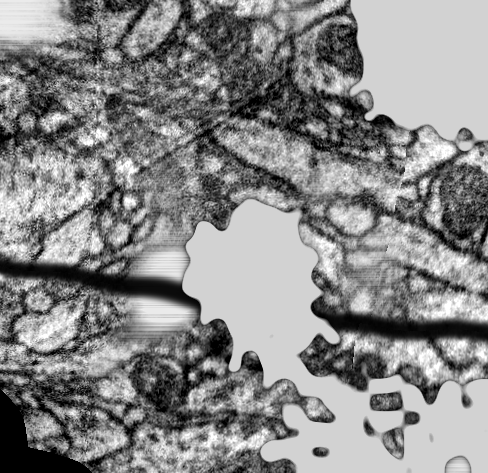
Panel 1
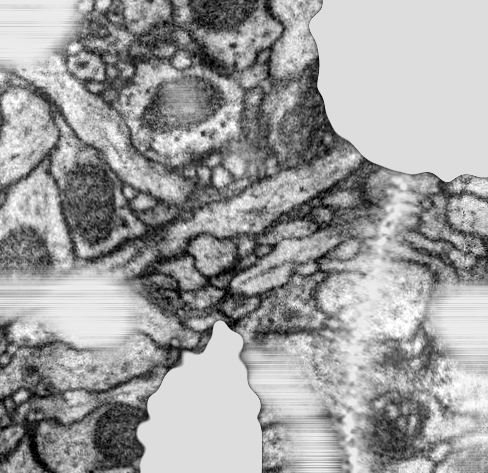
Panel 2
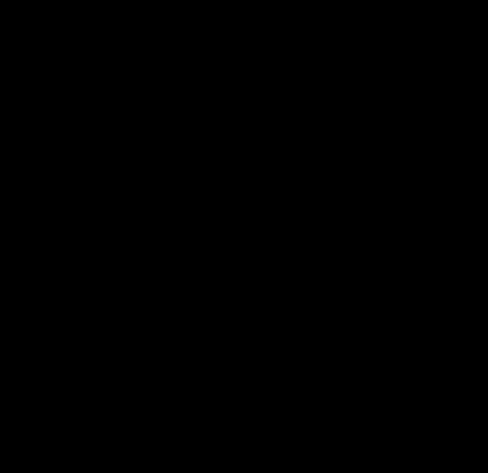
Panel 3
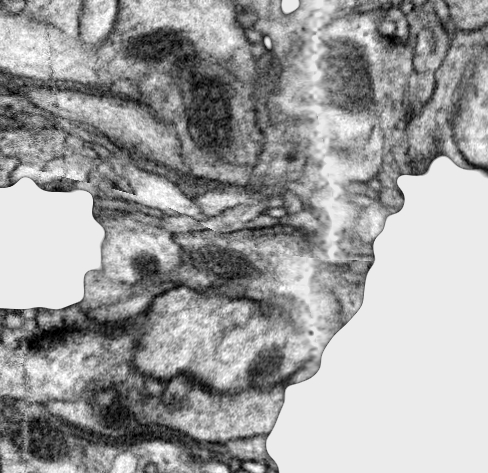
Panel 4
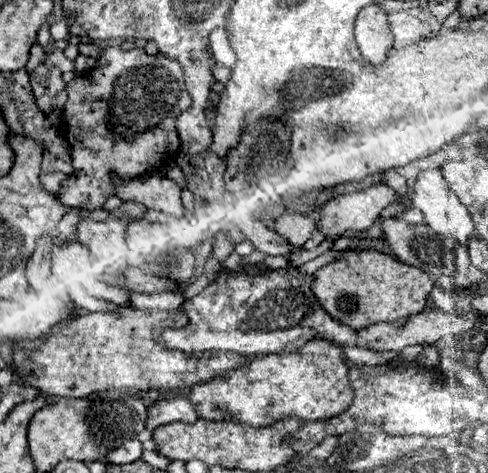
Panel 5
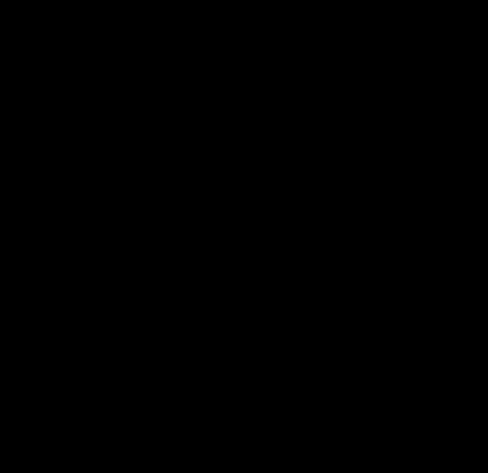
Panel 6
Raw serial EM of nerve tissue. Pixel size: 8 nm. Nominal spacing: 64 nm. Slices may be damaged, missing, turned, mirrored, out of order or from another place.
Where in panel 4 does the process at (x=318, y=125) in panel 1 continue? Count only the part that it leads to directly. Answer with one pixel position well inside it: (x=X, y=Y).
(x=288, y=98)

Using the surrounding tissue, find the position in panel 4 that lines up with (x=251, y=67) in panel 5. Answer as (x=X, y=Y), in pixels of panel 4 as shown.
(x=226, y=24)

